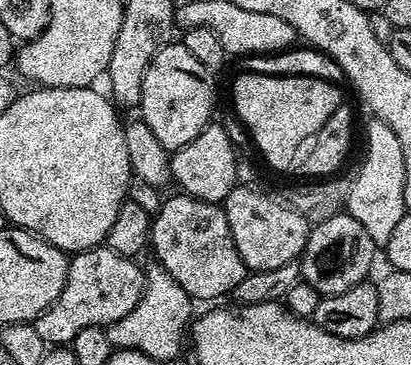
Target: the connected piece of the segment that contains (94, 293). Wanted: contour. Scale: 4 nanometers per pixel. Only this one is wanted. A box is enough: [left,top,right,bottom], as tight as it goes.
[33,247,145,347]

